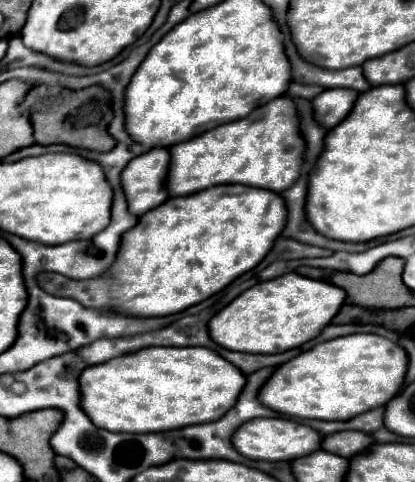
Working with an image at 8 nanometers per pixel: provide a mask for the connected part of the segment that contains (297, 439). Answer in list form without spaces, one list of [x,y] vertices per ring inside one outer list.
[[[274,417],[274,419],[252,419],[244,423],[232,437],[232,443],[238,453],[242,453],[248,459],[264,459],[264,461],[292,461],[304,455],[310,455],[312,451],[320,449],[322,435],[294,419]]]

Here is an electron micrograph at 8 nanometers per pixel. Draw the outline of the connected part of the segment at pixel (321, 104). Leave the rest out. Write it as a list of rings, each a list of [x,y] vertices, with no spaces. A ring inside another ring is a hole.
[[[326,89],[320,95],[316,95],[312,103],[314,119],[324,129],[332,129],[338,125],[352,109],[358,93],[352,89]]]

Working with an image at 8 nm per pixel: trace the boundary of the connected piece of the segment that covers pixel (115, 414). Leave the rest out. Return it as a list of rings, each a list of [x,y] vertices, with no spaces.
[[[148,347],[108,363],[88,367],[80,375],[82,409],[96,427],[120,433],[158,433],[218,421],[236,405],[244,385],[246,377],[242,371],[206,347]]]

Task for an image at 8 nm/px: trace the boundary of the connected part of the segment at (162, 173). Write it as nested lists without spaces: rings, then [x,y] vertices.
[[[150,149],[128,163],[120,175],[120,183],[132,215],[140,217],[168,199],[166,171],[168,149]]]

